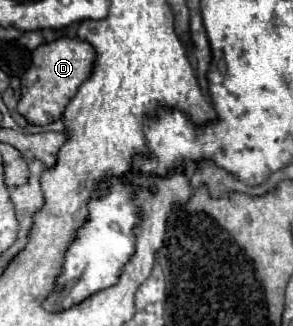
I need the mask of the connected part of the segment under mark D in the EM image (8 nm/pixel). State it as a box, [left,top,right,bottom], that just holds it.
[17,38,95,126]

